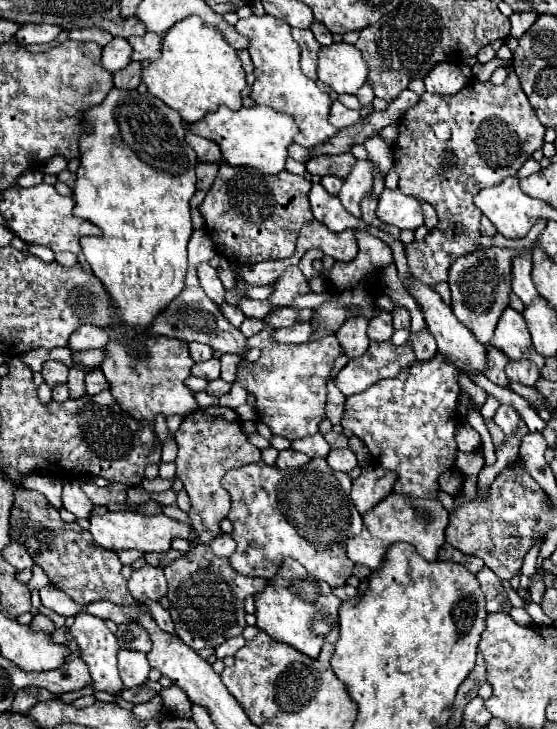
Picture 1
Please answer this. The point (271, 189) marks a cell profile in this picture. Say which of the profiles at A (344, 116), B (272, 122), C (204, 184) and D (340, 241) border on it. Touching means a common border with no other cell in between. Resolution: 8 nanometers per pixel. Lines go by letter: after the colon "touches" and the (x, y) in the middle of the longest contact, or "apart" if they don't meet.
A: apart
B: touches (253, 168)
C: touches (210, 186)
D: touches (299, 229)

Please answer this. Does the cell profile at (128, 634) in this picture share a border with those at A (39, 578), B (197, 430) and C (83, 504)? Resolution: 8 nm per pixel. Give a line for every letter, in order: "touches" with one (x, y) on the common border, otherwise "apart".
A: apart
B: apart
C: apart

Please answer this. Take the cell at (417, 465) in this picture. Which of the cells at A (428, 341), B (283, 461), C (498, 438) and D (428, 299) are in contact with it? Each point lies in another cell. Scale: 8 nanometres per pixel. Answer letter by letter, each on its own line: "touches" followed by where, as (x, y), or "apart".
A: touches (428, 358)
B: apart
C: apart
D: touches (450, 359)

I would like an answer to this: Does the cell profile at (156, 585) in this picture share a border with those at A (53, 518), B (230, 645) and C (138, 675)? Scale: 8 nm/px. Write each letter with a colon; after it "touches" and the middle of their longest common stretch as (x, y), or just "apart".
A: touches (130, 592)
B: apart
C: apart

